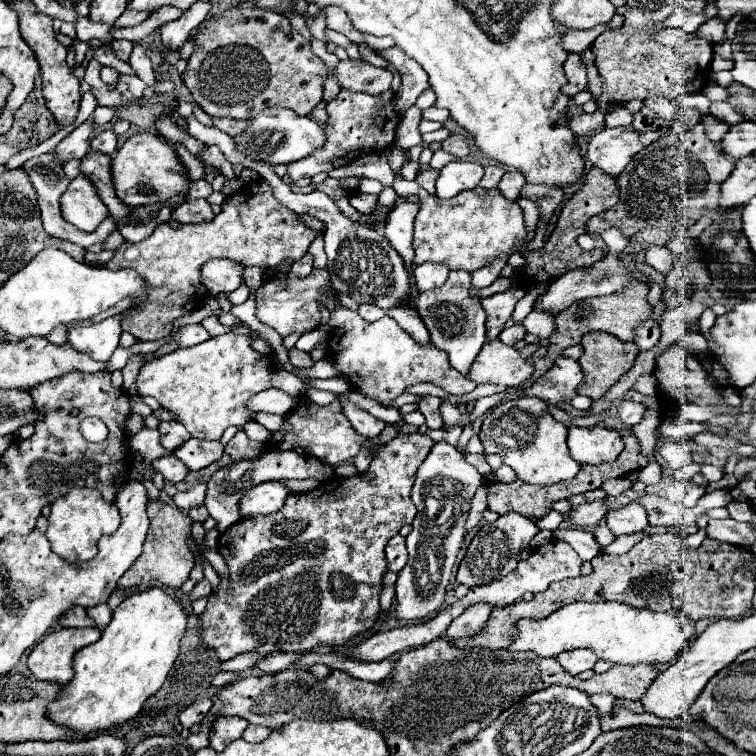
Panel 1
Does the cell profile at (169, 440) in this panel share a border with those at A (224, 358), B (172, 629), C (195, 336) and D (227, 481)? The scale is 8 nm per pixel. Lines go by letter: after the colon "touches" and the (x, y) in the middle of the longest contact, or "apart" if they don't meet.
A: touches (185, 427)
B: apart
C: apart
D: apart

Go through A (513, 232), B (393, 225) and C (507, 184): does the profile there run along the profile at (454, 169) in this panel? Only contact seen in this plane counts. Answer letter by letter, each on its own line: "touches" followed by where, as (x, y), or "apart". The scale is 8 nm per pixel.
A: touches (456, 193)
B: apart
C: apart

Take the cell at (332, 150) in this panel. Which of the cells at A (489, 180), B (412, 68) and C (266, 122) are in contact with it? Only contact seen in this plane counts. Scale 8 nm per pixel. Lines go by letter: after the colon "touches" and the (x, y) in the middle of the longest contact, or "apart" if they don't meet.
A: apart
B: touches (393, 106)
C: touches (313, 152)

